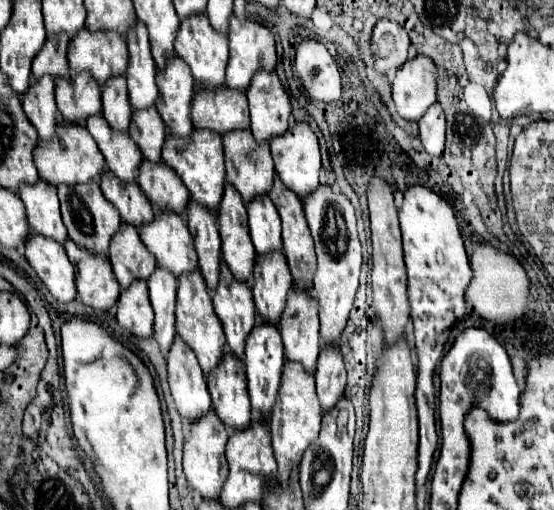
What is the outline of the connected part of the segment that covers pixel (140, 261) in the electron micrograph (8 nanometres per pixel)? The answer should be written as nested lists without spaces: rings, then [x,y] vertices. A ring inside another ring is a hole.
[[[122,224],[118,236],[112,238],[108,258],[122,288],[128,288],[136,280],[148,280],[156,268],[154,256],[146,250],[138,230],[130,224]]]

